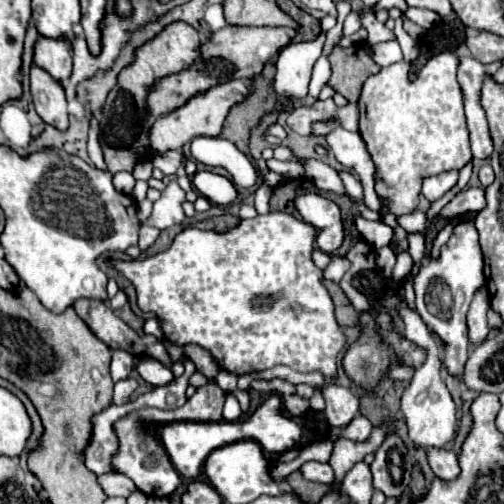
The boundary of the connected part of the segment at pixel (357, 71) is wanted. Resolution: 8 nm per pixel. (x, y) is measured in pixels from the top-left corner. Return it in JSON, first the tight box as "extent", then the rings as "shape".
{"extent":[328,43,380,103],"shape":[[[356,43],[350,49],[342,49],[334,45],[334,51],[328,55],[328,61],[332,65],[332,77],[328,85],[342,93],[350,103],[358,101],[358,93],[362,83],[380,71],[380,65],[368,55],[364,43]]]}

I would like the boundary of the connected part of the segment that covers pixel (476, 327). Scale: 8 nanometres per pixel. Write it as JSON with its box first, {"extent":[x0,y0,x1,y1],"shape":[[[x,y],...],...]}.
{"extent":[468,289,488,347],"shape":[[[480,289],[470,305],[468,311],[468,337],[472,347],[480,345],[488,337],[488,323],[486,323],[486,313],[488,313],[488,293]]]}

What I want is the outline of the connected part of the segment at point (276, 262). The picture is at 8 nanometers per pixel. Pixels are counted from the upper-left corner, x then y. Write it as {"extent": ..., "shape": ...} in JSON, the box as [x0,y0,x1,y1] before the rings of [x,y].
{"extent":[114,211,346,379],"shape":[[[272,211],[268,215],[258,215],[254,219],[244,219],[244,221],[240,221],[238,227],[234,227],[234,229],[230,229],[226,233],[202,231],[202,229],[196,229],[196,227],[188,227],[180,235],[176,235],[176,239],[170,245],[170,249],[166,249],[166,251],[162,251],[162,253],[158,253],[154,257],[142,259],[142,261],[140,259],[134,259],[134,261],[116,261],[114,265],[136,287],[138,307],[142,311],[152,311],[152,313],[158,315],[158,319],[162,323],[162,331],[164,331],[164,335],[166,335],[168,341],[172,341],[176,345],[196,343],[196,345],[208,349],[214,355],[214,359],[218,361],[220,369],[226,369],[226,371],[230,371],[234,375],[244,375],[244,373],[252,373],[252,371],[264,371],[264,369],[270,369],[274,365],[288,365],[288,367],[292,367],[294,371],[300,371],[300,373],[320,371],[324,377],[336,379],[338,377],[338,373],[336,373],[336,357],[342,351],[342,347],[346,345],[346,337],[344,337],[340,325],[336,323],[332,297],[330,297],[328,289],[322,283],[324,275],[322,275],[322,271],[312,261],[312,249],[314,249],[314,231],[312,231],[312,225],[308,225],[304,221],[298,221],[290,213]]]}

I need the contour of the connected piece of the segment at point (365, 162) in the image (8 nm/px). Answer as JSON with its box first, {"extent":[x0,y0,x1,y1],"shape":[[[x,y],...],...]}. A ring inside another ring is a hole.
{"extent":[326,129,380,213],"shape":[[[332,129],[326,135],[326,141],[342,167],[350,167],[358,173],[360,183],[364,187],[364,203],[368,209],[380,213],[380,199],[374,191],[374,163],[372,157],[358,133],[350,133],[346,129]]]}

